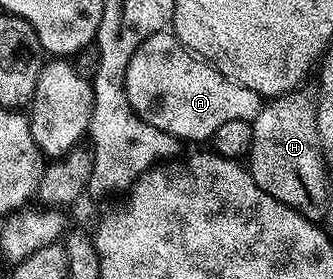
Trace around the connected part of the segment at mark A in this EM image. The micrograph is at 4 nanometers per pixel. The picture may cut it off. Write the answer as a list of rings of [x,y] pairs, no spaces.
[[[164,30],[145,38],[145,42],[137,46],[127,73],[123,75],[123,88],[135,113],[149,126],[157,126],[157,130],[165,130],[181,142],[207,142],[213,130],[225,122],[234,122],[236,118],[255,120],[261,107],[260,96],[222,76],[212,64],[198,59],[180,40],[171,30]]]

